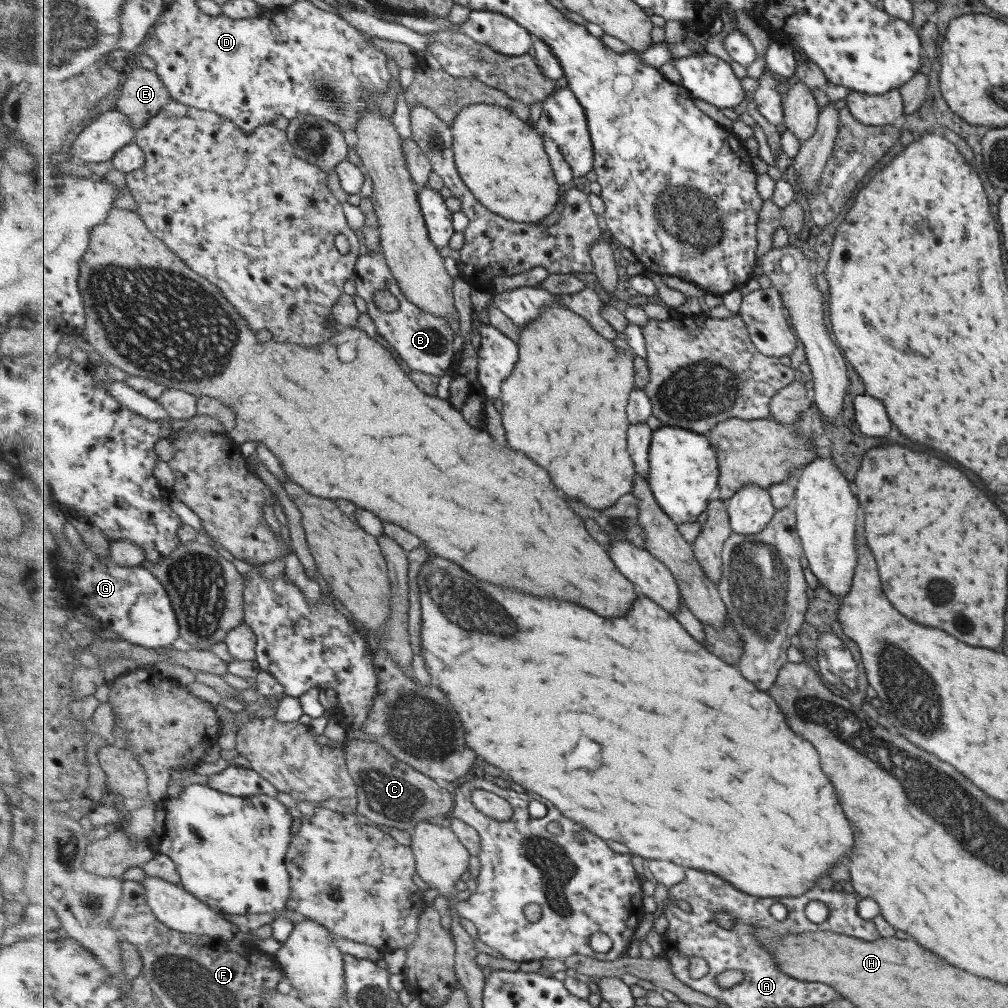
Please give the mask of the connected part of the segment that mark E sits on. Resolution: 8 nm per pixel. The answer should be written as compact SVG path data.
M137 68L123 83L125 88L117 102L117 111L125 114L136 130L143 128L161 109L174 101L156 70Z

